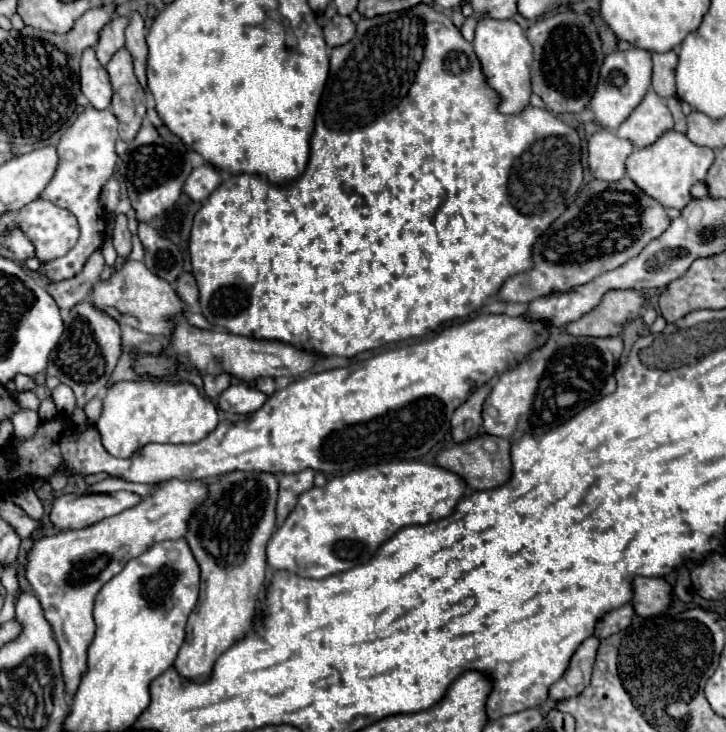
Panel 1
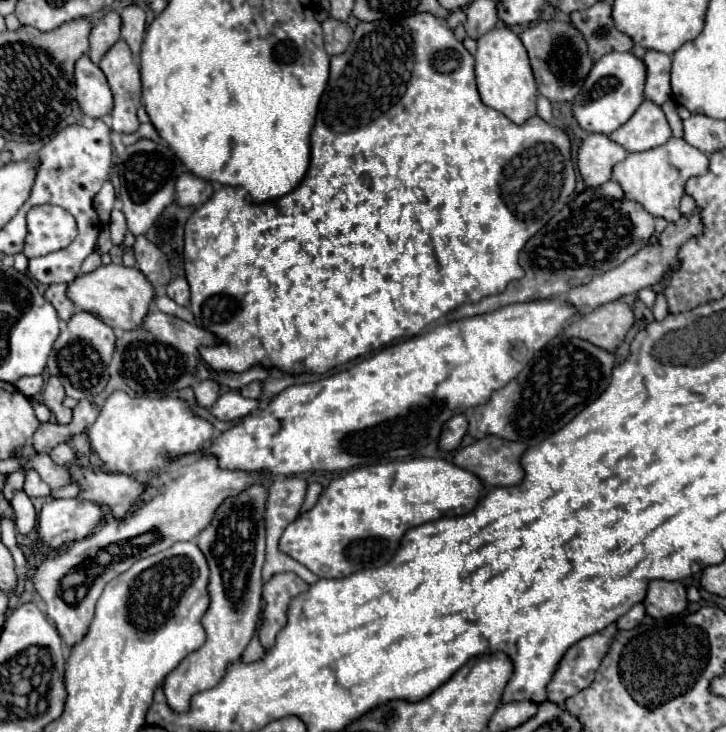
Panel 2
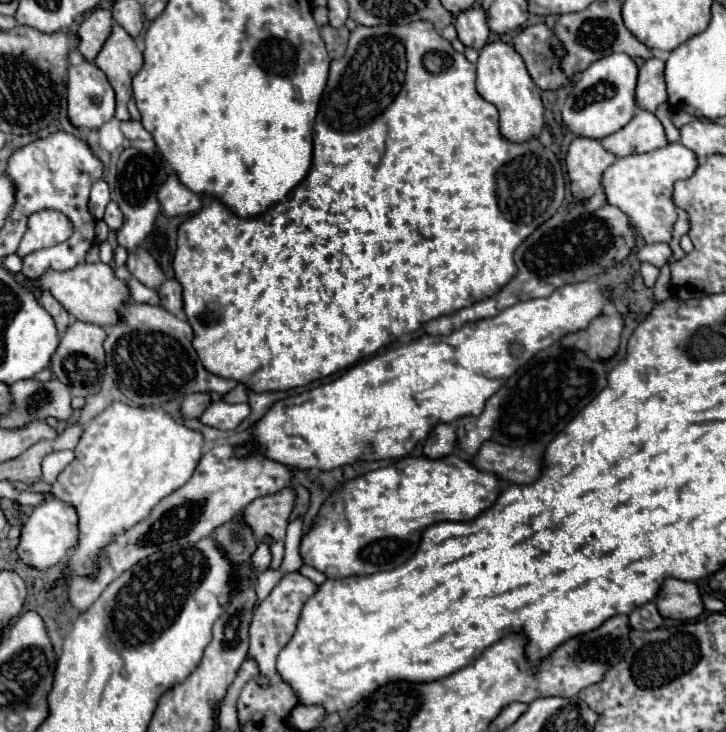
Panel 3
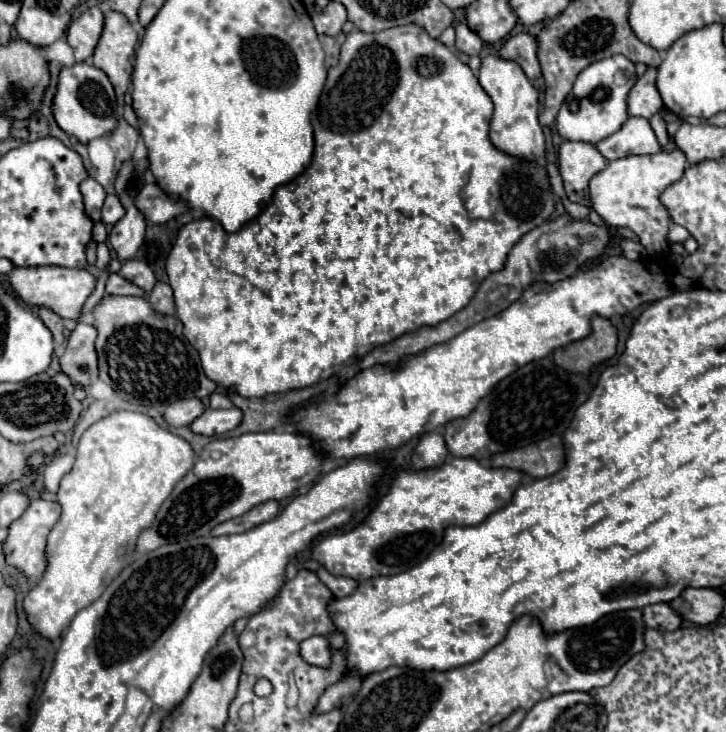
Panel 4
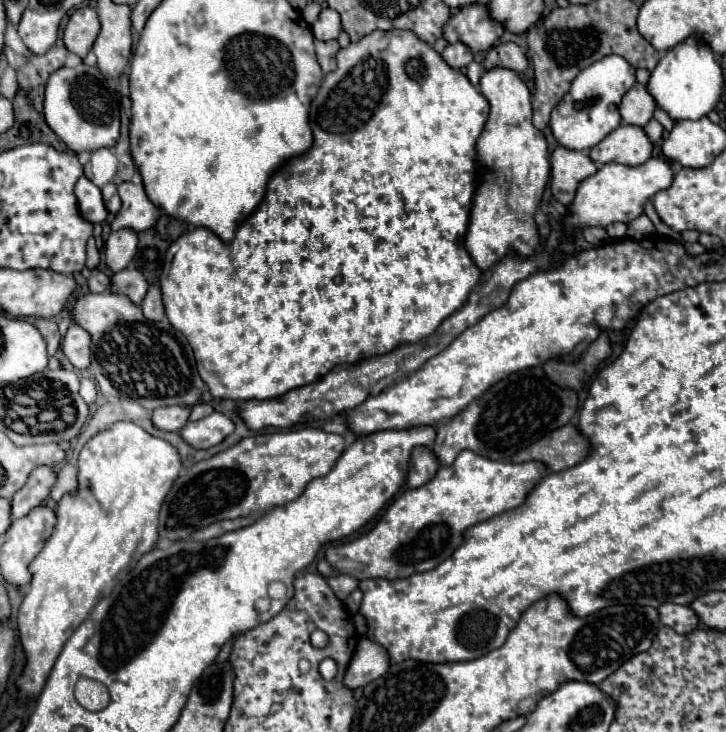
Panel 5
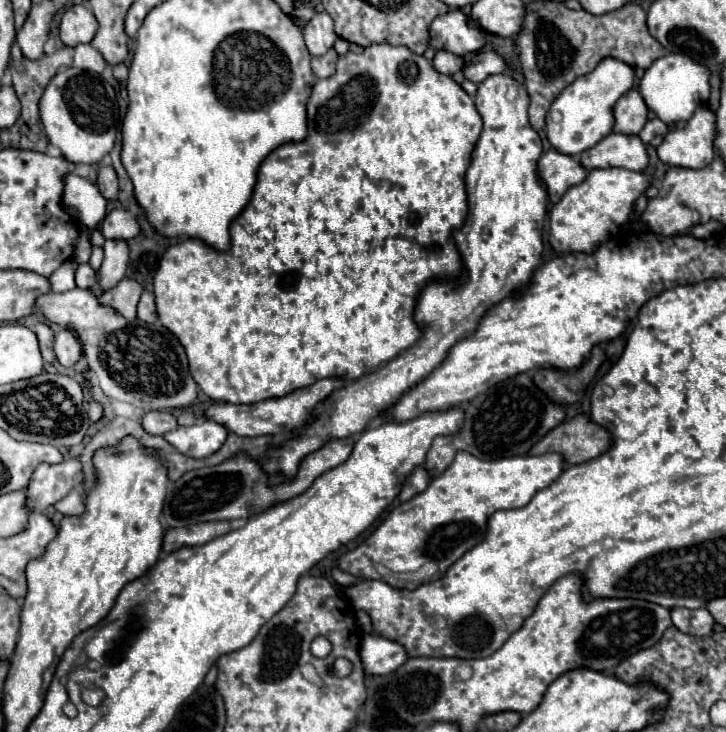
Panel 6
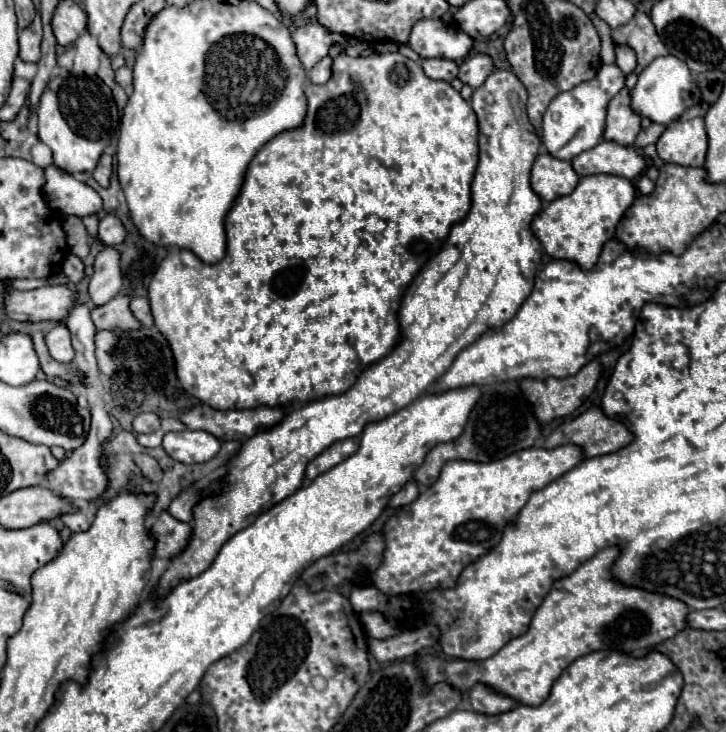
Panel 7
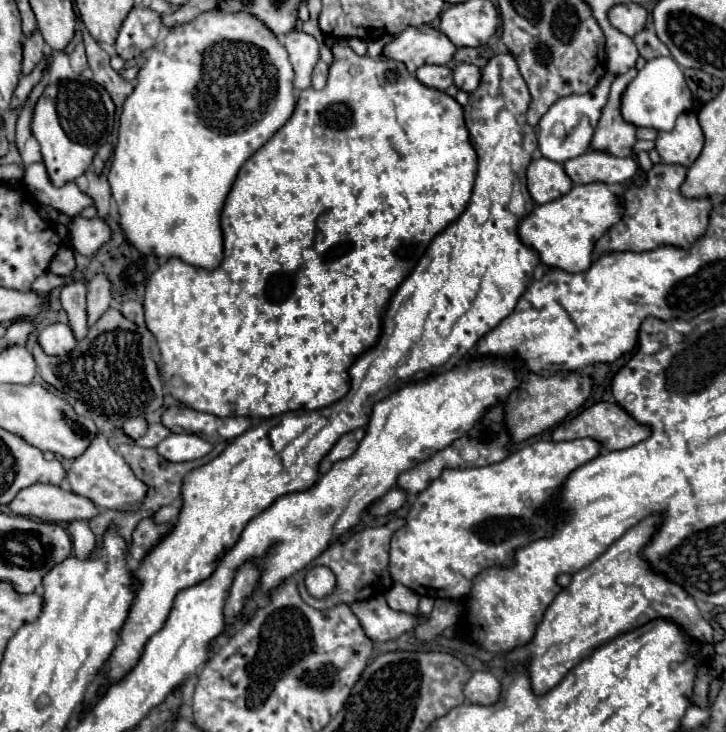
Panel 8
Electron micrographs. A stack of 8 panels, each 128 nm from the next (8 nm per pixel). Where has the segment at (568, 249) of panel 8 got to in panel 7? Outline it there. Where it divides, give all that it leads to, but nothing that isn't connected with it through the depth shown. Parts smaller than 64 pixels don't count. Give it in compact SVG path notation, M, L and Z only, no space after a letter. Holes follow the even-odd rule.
M614 174L584 176L572 194L560 196L544 206L544 210L534 218L532 230L552 258L572 260L584 270L590 270L600 256L600 248L614 236L620 218L632 206L634 198L636 186L628 178Z

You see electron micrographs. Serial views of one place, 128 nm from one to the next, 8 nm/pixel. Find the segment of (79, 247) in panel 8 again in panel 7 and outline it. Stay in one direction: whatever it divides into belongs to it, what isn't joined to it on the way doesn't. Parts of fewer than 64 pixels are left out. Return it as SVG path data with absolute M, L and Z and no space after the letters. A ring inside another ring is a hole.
M104 214L98 228L98 238L106 246L116 246L126 238L126 228L116 214Z

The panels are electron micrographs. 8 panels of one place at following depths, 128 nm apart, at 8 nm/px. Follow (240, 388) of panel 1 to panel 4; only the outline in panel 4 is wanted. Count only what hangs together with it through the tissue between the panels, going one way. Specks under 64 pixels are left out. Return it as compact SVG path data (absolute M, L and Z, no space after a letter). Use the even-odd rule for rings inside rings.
M206 408L204 414L200 418L196 418L190 428L196 434L204 434L204 436L218 436L224 432L234 430L242 420L242 410L240 408L230 408L230 410L212 410Z

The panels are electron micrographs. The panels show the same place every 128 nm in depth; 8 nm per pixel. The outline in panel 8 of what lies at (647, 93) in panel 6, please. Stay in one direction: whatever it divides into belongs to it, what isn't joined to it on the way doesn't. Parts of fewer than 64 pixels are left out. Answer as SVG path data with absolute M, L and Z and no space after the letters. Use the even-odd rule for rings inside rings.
M654 58L648 60L646 66L638 72L638 76L628 84L626 92L622 94L622 116L626 122L638 128L656 128L656 130L672 130L678 114L692 110L694 98L686 86L684 94L684 74L674 58Z

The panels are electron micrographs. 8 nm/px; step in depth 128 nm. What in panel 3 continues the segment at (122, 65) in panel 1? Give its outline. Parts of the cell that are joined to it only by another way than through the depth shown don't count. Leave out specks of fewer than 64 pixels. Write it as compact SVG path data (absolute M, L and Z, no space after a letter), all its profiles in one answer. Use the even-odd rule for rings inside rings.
M116 24L94 64L108 76L116 92L116 118L130 120L128 100L132 98L132 78L142 68L142 52L134 38Z

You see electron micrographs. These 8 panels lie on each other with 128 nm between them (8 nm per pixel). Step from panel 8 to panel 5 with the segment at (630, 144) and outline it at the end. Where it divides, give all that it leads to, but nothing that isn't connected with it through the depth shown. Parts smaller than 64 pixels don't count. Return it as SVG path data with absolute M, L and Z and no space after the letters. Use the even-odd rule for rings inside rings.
M636 82L624 94L622 106L620 106L622 120L626 124L636 124L636 126L648 124L648 120L654 116L654 110L656 110L656 100L648 92L646 84L640 84L640 82Z

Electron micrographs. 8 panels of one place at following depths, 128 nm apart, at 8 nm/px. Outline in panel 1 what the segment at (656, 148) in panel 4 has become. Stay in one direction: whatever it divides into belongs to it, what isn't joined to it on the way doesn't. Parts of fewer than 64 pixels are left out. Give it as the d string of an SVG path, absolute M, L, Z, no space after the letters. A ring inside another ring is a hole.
M650 90L644 100L634 108L634 112L618 126L616 134L634 142L638 148L644 148L656 142L666 130L672 128L674 120L664 98L656 96L656 92Z

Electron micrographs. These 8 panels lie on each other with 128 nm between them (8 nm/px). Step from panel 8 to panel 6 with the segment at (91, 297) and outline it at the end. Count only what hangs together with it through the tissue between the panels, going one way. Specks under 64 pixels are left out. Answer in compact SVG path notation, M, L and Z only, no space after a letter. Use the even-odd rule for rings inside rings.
M106 240L104 242L104 262L98 270L98 284L102 290L116 286L128 268L128 244L126 240Z

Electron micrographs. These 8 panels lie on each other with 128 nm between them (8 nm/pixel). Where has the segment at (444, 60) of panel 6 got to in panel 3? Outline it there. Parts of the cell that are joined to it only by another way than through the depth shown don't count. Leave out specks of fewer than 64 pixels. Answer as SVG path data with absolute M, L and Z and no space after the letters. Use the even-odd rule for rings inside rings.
M474 6L470 10L464 10L456 16L456 30L458 38L464 46L480 50L490 36L490 28L486 24L486 12L482 6Z

